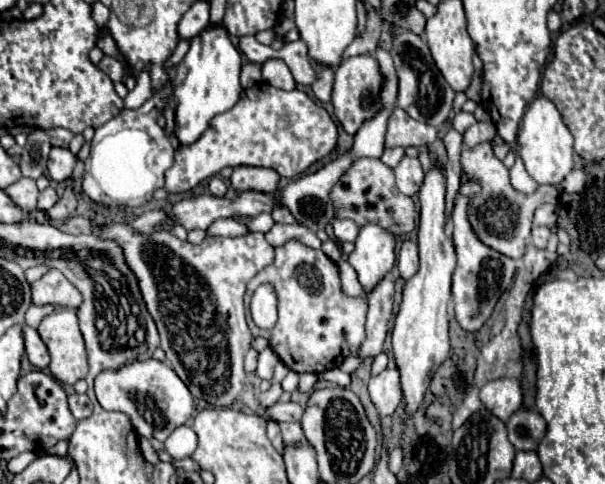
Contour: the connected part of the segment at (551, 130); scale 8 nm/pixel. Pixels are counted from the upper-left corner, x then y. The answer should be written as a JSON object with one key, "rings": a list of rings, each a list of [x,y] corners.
{"rings":[[[546,97],[534,99],[520,123],[518,141],[516,141],[516,153],[522,157],[526,171],[540,183],[540,185],[558,185],[564,181],[564,177],[572,171],[572,135],[568,133],[568,127],[560,121],[560,113],[556,113],[556,107]]]}

